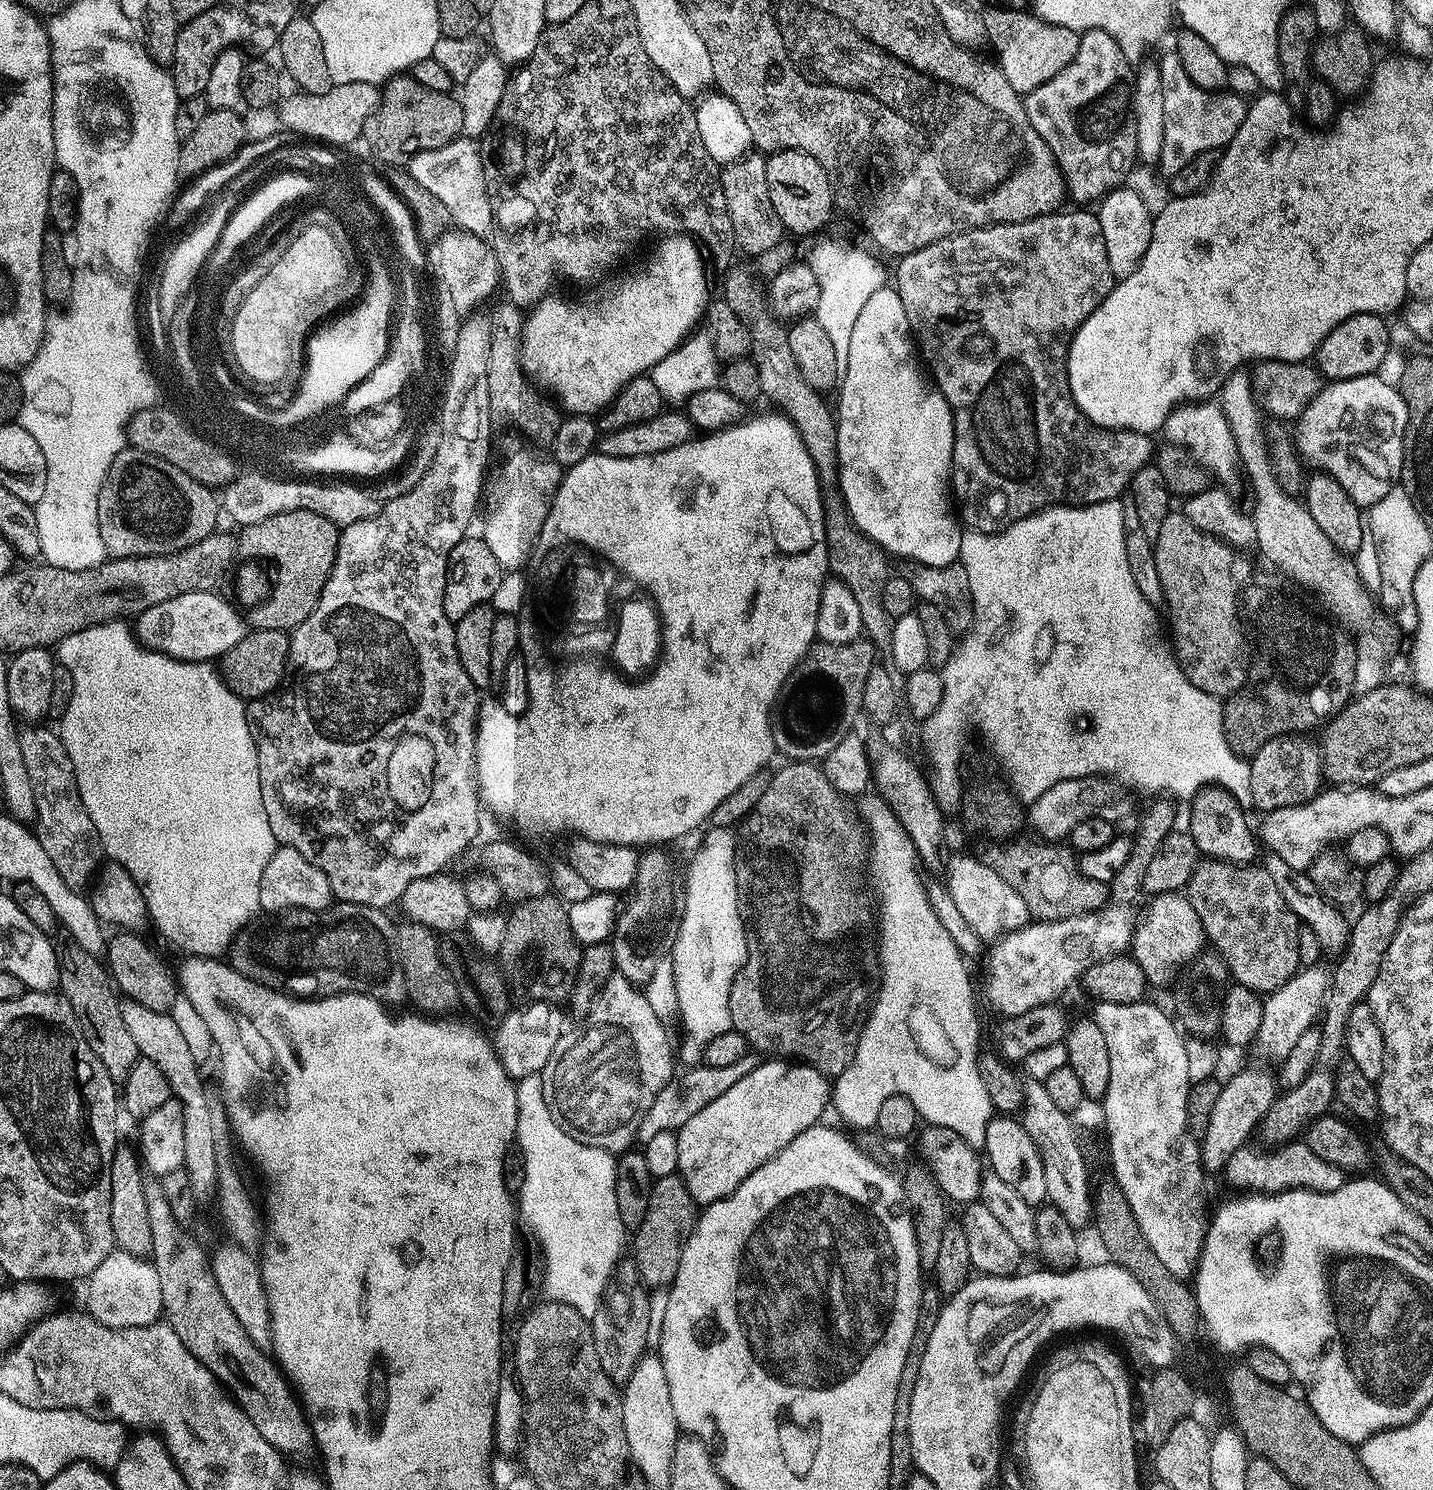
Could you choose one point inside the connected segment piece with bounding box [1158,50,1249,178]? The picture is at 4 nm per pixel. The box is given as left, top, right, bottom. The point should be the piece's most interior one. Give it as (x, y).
(1196, 120)

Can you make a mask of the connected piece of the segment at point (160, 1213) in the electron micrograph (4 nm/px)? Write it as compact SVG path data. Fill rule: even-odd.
M145 1179L144 1189L146 1190L146 1215L150 1218L150 1235L154 1242L150 1259L154 1270L158 1270L158 1283L162 1290L162 1306L164 1307L162 1313L163 1319L172 1327L174 1334L178 1334L178 1338L182 1338L186 1350L190 1350L190 1354L194 1354L194 1358L198 1358L198 1362L204 1364L206 1370L213 1372L221 1385L231 1393L236 1403L240 1405L240 1409L246 1414L246 1418L250 1418L250 1422L254 1422L254 1426L258 1426L258 1434L262 1434L262 1438L266 1438L269 1448L277 1448L282 1454L288 1454L288 1452L304 1452L308 1447L311 1449L314 1444L312 1439L312 1427L308 1424L308 1418L304 1415L303 1407L295 1391L290 1387L289 1381L286 1379L280 1365L276 1363L275 1359L273 1359L261 1345L256 1344L254 1338L250 1338L250 1334L246 1334L246 1330L242 1330L242 1322L238 1322L238 1318L234 1315L234 1310L230 1310L230 1305L226 1302L222 1290L218 1288L218 1278L214 1278L214 1270L212 1269L209 1253L207 1251L204 1253L203 1246L191 1236L193 1233L189 1231L189 1229L184 1228L178 1222L178 1218L174 1218L174 1210L170 1210L168 1195L164 1192L164 1185L159 1179Z

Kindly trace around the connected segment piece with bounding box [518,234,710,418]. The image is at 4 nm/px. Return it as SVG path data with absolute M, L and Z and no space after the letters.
M668 234L663 237L665 240L657 246L652 252L652 257L645 262L644 268L640 268L637 272L632 272L629 276L621 278L617 284L612 284L609 288L604 288L600 292L600 296L596 296L593 300L563 300L557 294L549 294L535 305L527 313L524 326L520 330L518 337L518 349L520 351L520 366L524 369L525 376L537 389L543 390L545 393L553 392L557 396L559 407L565 413L574 416L595 417L597 414L603 413L604 409L615 400L626 385L635 378L651 373L656 363L661 362L668 354L679 347L690 333L697 327L695 325L701 323L702 317L705 315L706 309L710 303L710 295L708 296L708 276L704 273L704 260L700 257L702 248L699 243L691 235L688 234Z

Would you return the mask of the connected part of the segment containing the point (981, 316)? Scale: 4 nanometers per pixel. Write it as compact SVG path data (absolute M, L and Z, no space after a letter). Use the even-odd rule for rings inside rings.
M1064 211L1049 212L1046 216L1023 220L1017 224L989 224L987 228L971 228L969 232L947 236L944 240L934 242L922 250L914 250L914 254L906 254L895 261L894 287L898 298L902 298L902 306L912 327L919 355L931 379L952 408L954 442L950 488L958 505L959 519L974 532L1002 532L1027 516L1034 516L1046 508L1063 504L1083 506L1123 497L1129 491L1134 474L1149 467L1154 460L1153 437L1149 433L1131 432L1128 428L1101 428L1077 406L1072 397L1068 381L1068 348L1084 320L1090 318L1090 314L1098 310L1098 306L1102 306L1118 281L1110 270L1110 258L1106 258L1106 238L1102 238L1099 215L1095 211Z

